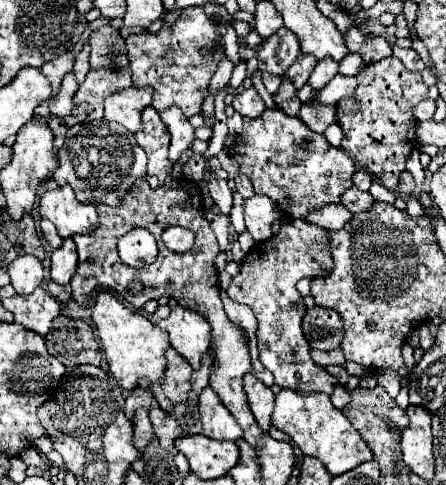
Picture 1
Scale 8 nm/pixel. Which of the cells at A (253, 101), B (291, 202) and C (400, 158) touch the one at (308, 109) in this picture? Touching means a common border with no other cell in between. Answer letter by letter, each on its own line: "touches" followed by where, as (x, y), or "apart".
A: apart
B: touches (309, 127)
C: touches (335, 114)

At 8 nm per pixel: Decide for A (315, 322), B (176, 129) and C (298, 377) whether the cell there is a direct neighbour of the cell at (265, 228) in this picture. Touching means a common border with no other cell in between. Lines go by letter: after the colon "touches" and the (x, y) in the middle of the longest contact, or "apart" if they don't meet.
A: apart
B: apart
C: touches (265, 240)

